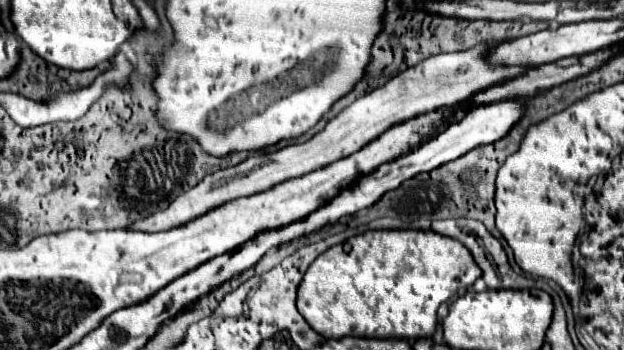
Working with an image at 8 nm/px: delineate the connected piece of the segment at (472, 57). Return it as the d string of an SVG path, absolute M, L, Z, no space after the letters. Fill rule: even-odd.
M493 41L493 43L477 43L477 47L467 49L467 51L455 51L455 53L445 53L445 55L433 55L425 61L421 61L415 67L405 69L403 73L395 75L389 79L383 87L363 95L355 103L351 103L347 109L343 109L337 117L333 117L327 127L311 137L305 143L299 145L289 145L273 153L259 153L251 155L247 161L221 169L217 173L207 175L197 187L185 191L179 195L165 211L159 211L147 219L141 219L131 225L135 231L147 231L147 233L157 233L157 231L167 231L173 227L179 227L209 209L223 205L229 199L237 197L247 197L255 195L261 191L267 191L269 187L291 179L291 177L301 177L305 173L311 173L315 169L321 169L337 159L343 159L355 151L359 151L365 143L387 131L389 127L403 123L407 119L413 119L423 113L431 113L439 107L453 105L459 101L469 99L473 91L481 91L481 87L489 87L489 83L501 83L501 79L513 79L513 75L521 75L521 71L529 71L529 67L489 67L485 63L485 55L497 47L497 43L505 41Z

